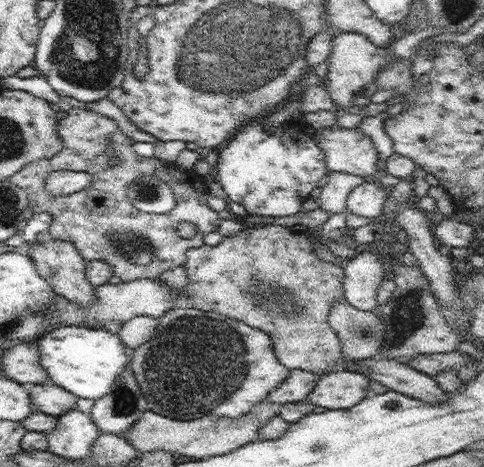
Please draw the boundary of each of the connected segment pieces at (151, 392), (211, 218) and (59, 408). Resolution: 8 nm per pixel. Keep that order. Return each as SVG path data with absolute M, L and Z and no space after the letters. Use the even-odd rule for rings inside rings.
M186 304L172 307L158 319L152 338L134 349L131 369L147 400L147 409L178 421L194 421L207 415L230 419L242 417L260 401L267 400L269 392L290 372L277 359L269 334L226 315Z
M72 107L68 110L68 115L59 115L58 132L62 140L62 151L52 159L36 160L24 165L22 170L14 174L9 182L16 184L20 189L26 192L29 207L33 212L40 214L46 212L50 214L52 221L49 226L49 232L54 239L67 240L75 244L80 254L86 261L102 260L111 264L114 275L119 277L122 282L132 282L132 280L156 280L166 270L184 265L187 259L187 252L191 248L198 248L204 245L204 236L210 232L218 231L222 218L218 212L214 212L207 204L207 186L204 178L199 176L193 170L180 170L173 164L160 162L160 159L142 158L134 151L135 141L119 129L117 122L102 116L97 112L88 109ZM118 157L118 164L110 164L112 158ZM58 170L72 170L77 172L86 172L92 175L92 182L86 192L81 192L75 196L65 198L64 196L52 196L46 191L46 180L52 172ZM158 174L160 178L166 180L166 184L173 190L176 198L176 207L164 214L146 213L134 208L132 202L128 200L128 187L136 178L141 175ZM182 221L188 221L197 228L196 235L191 238L181 238L178 236L176 228Z
M52 382L28 387L29 397L35 411L43 412L48 416L62 416L62 413L75 408L79 399L65 388Z

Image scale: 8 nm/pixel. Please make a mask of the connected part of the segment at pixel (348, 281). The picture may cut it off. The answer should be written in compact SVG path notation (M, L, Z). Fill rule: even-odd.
M369 252L359 253L342 267L344 298L360 310L377 311L380 304L376 293L386 275L378 256Z

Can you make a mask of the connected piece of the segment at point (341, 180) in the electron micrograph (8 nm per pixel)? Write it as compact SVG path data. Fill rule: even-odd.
M330 171L316 202L321 210L327 211L329 216L342 214L342 212L346 213L350 191L364 182L362 176Z

